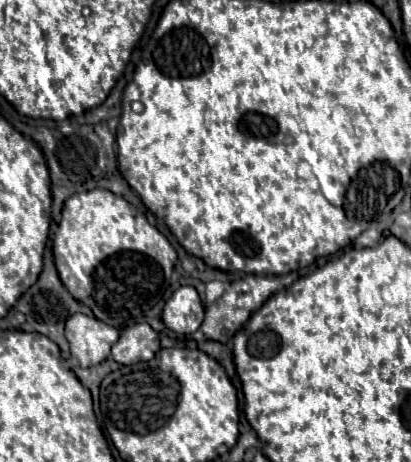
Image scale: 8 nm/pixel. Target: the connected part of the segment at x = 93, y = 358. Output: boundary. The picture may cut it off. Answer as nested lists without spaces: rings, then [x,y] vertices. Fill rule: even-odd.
[[[75,314],[65,324],[65,338],[71,356],[79,360],[81,368],[89,368],[101,364],[109,356],[113,342],[119,340],[119,332],[95,316]]]

